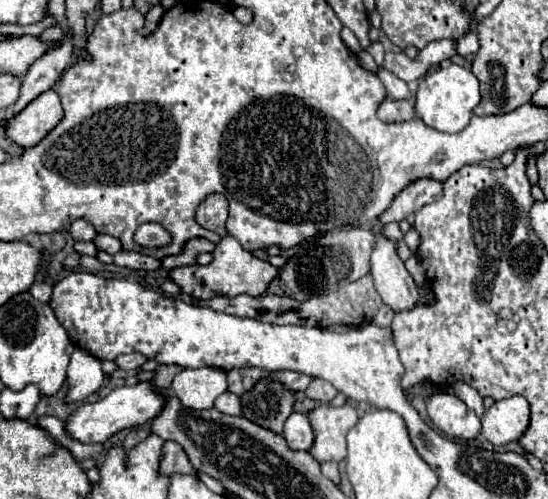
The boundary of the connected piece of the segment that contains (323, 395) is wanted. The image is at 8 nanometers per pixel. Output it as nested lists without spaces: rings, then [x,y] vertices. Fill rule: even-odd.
[[[315,378],[309,388],[305,390],[305,394],[311,398],[311,400],[317,400],[317,402],[331,402],[335,396],[337,396],[337,388],[333,384],[329,384],[327,380],[321,380],[321,378]]]

